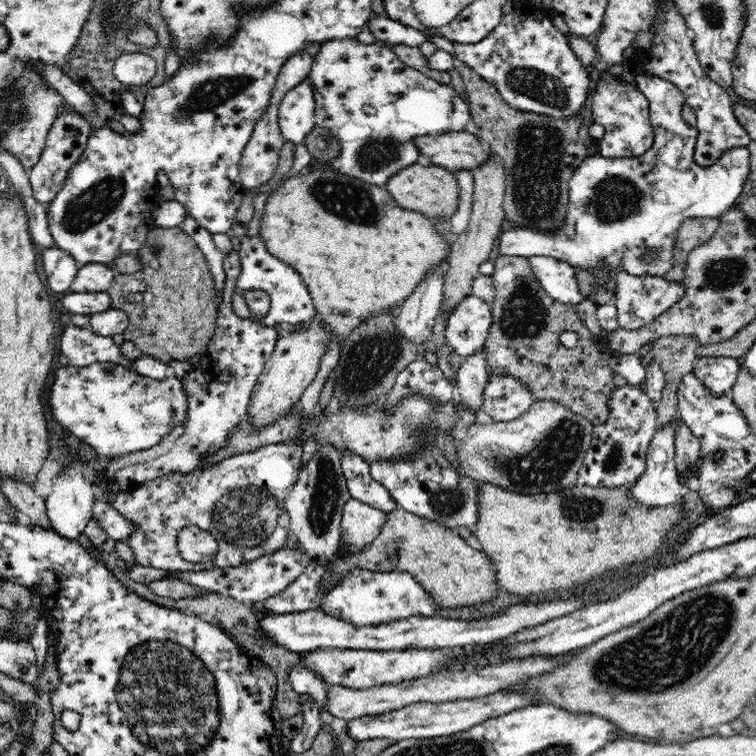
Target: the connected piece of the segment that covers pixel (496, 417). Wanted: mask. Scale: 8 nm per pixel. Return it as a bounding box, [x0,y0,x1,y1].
[483,375,534,422]

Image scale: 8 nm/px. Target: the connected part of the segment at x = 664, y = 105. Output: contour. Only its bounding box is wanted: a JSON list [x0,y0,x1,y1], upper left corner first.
[498,74,750,278]

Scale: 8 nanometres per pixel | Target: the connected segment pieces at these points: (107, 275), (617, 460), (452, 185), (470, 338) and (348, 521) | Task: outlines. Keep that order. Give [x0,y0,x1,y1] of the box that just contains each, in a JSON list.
[[69,263,115,292],[579,383,657,487],[384,164,460,219],[446,294,492,358],[341,499,387,555]]

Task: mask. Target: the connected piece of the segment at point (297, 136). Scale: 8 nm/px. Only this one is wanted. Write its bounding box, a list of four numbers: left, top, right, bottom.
[278,78,315,144]

